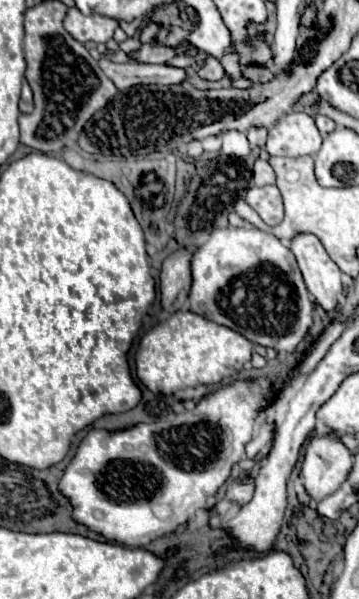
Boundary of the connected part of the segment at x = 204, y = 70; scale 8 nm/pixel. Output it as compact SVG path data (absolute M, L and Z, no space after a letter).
M207 55L203 65L201 67L195 67L197 69L197 75L201 79L207 79L207 81L221 81L223 79L223 65L219 65L217 57L211 57Z

